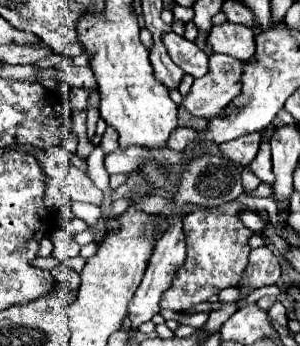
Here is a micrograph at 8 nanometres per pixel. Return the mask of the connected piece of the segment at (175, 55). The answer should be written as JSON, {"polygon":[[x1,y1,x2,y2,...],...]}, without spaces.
{"polygon":[[167,31,163,33,163,45,167,47,167,53,171,55,171,59,189,75,193,75,195,79,205,75,209,71,209,61,207,55,191,41,187,41,185,37]]}

